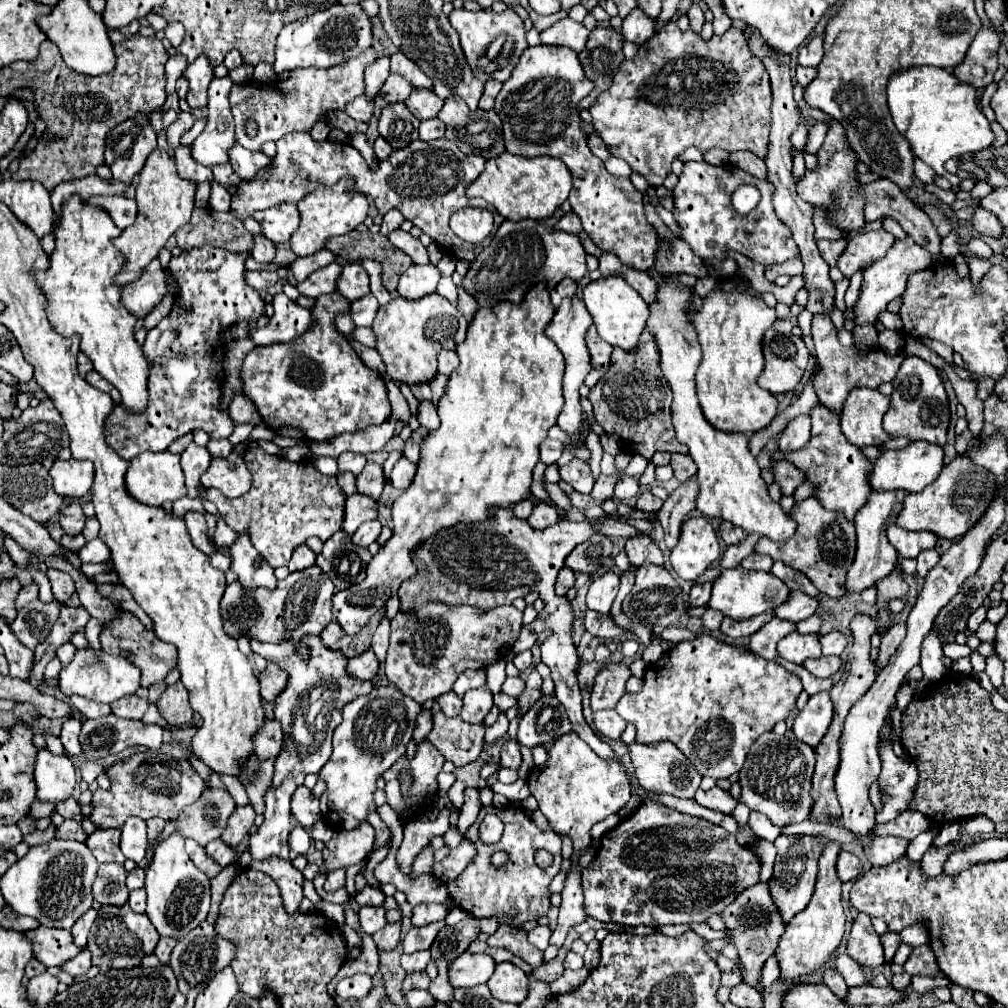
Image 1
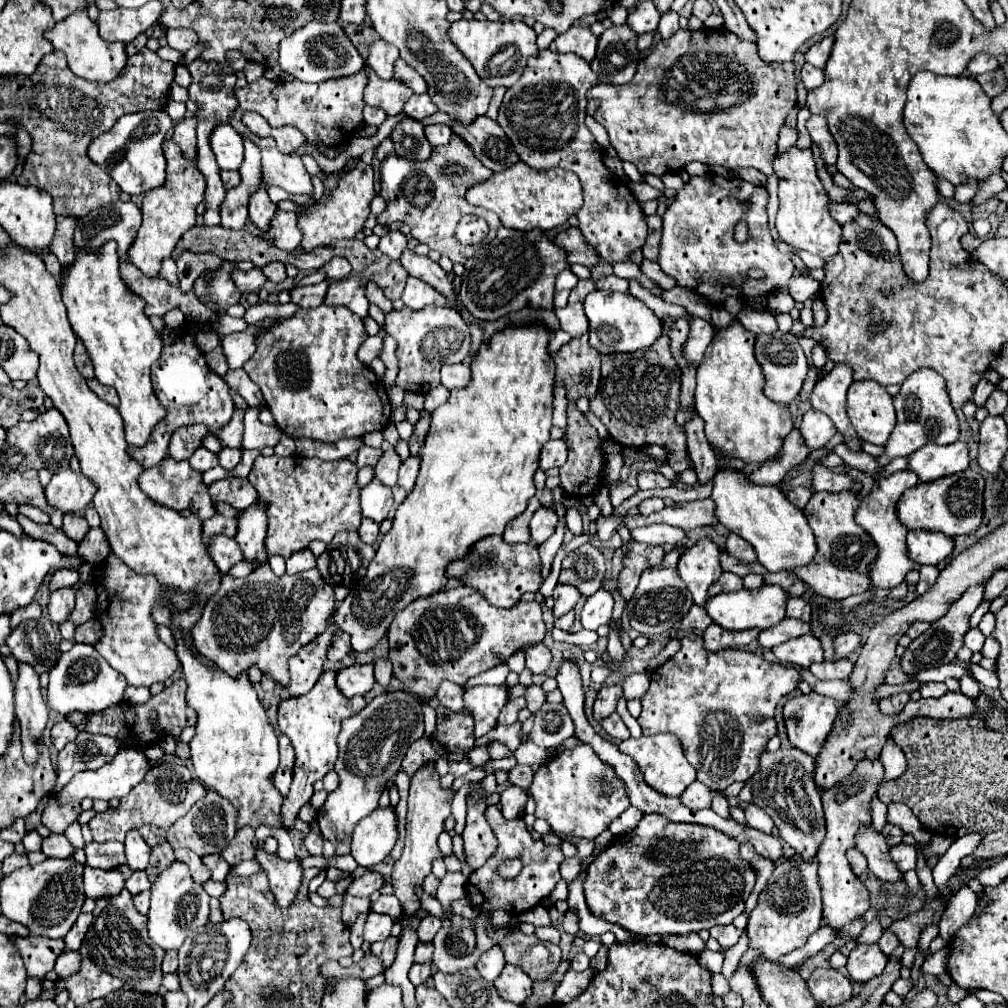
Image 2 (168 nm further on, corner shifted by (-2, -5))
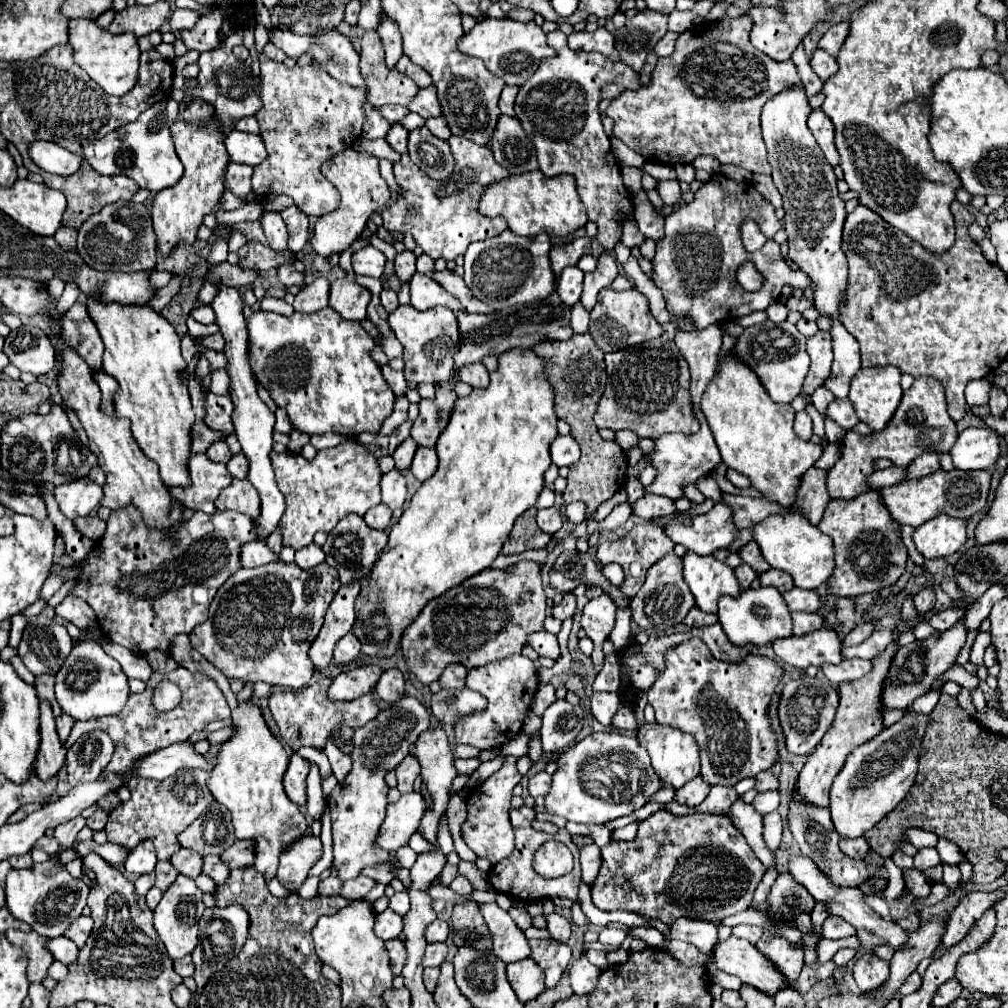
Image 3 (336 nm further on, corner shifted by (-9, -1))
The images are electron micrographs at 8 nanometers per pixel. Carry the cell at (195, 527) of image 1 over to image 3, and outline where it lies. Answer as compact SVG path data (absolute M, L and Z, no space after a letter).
M254 539L240 547L240 565L242 567L260 567L270 561L278 561L278 555L268 549L266 541Z

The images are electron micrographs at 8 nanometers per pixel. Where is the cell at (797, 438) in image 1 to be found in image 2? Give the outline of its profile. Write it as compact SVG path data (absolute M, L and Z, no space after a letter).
M809 409L805 415L803 415L803 421L801 421L801 435L805 439L805 443L811 447L811 449L819 449L823 447L837 431L835 431L835 425L831 423L831 419L815 409Z

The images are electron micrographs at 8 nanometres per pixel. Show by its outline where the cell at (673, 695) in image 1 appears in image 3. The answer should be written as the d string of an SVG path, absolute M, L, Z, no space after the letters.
M690 639L666 655L666 671L648 689L648 703L654 707L656 723L694 735L706 783L734 787L740 779L770 769L778 757L768 707L782 677L784 669L772 657L750 653L740 663L724 663L710 655L702 639Z

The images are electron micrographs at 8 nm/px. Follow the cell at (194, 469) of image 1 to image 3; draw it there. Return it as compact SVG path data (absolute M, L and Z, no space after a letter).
M218 441L218 443L214 443L208 451L206 451L206 455L214 461L214 463L226 463L226 459L230 459L230 449L228 449L228 445L224 443L224 441Z

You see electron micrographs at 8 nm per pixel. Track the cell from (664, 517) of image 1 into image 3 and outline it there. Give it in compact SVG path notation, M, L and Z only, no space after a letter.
M670 551L666 557L662 557L658 563L654 563L648 569L642 589L638 591L636 597L632 597L630 611L632 611L632 619L638 623L638 627L642 631L646 631L650 635L652 633L664 635L664 633L672 633L672 629L684 621L684 617L688 615L688 611L694 605L696 605L694 595L690 593L684 577L682 577L682 559Z

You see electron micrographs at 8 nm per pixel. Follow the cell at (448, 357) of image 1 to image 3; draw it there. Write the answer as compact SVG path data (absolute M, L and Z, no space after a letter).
M468 363L464 367L458 367L456 375L470 387L482 387L482 389L488 387L488 371L482 363Z

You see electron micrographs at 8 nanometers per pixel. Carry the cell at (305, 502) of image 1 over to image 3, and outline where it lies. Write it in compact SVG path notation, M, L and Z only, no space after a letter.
M346 441L334 449L318 451L312 461L304 459L300 453L270 453L270 461L278 479L278 487L284 491L286 497L286 511L280 519L280 533L282 545L292 549L306 547L318 531L330 533L340 519L350 513L360 517L366 515L368 509L380 503L380 471L376 457L360 443Z

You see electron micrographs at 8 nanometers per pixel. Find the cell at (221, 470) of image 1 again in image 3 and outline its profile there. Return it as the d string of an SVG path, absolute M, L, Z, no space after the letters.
M232 479L230 487L226 487L216 499L218 511L238 511L252 519L258 517L258 507L258 491L246 479Z

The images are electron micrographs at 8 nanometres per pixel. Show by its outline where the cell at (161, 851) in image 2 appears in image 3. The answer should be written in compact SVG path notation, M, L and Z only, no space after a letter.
M158 861L154 873L156 873L156 887L162 891L166 891L178 877L178 871L174 869L174 865L170 861Z

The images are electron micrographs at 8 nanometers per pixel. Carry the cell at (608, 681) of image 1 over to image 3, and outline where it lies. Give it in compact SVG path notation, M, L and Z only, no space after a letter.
M594 693L592 695L592 715L602 723L602 725L610 725L614 713L620 707L620 695L618 693Z

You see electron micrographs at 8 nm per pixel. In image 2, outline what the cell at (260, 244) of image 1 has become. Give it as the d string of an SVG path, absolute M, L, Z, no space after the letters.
M269 263L269 265L263 267L263 273L265 273L267 279L273 281L273 283L281 283L281 281L287 277L283 263Z

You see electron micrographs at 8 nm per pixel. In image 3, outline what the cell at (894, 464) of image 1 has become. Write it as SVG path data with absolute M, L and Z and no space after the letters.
M968 427L960 431L956 443L950 449L950 457L956 469L988 469L1000 455L998 435L992 429Z

